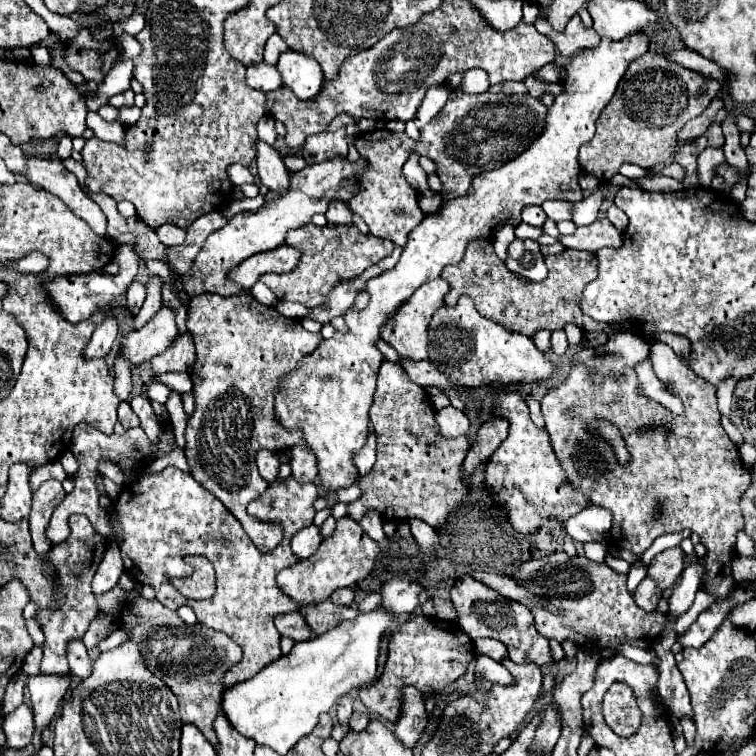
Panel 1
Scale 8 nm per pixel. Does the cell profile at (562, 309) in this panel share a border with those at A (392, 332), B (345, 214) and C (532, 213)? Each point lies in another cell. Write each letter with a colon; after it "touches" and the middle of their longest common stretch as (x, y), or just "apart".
A: touches (448, 287)
B: apart
C: apart

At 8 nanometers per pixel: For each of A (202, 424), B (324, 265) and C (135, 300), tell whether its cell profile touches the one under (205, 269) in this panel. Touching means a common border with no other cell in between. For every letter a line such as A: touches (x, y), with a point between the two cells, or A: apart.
A: touches (218, 293)
B: touches (294, 228)
C: apart

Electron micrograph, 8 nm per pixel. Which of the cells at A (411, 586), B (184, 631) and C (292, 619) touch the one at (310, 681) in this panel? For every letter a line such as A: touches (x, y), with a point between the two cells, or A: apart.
A: touches (388, 611)
B: touches (219, 699)
C: touches (303, 640)

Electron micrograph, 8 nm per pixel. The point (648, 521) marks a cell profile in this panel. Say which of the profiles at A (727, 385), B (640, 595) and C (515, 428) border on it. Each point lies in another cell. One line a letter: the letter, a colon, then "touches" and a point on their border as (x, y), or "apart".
A: touches (717, 401)
B: apart
C: touches (563, 468)

